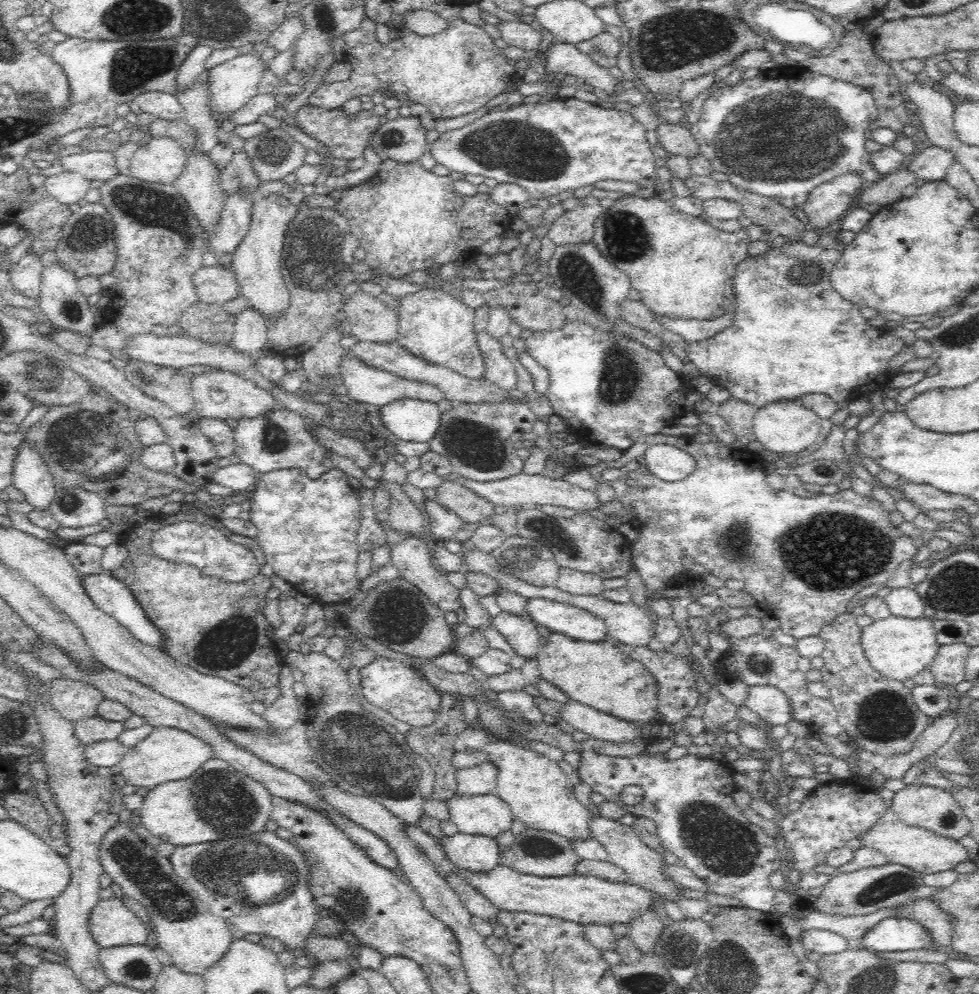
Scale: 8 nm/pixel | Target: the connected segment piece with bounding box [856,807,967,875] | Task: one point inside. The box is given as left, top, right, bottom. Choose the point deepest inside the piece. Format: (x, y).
(917, 848)

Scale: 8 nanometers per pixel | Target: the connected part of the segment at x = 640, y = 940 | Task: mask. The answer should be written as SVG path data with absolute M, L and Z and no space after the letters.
M648 908L630 920L629 937L642 952L650 953L654 944L658 942L663 928L662 917L654 909Z

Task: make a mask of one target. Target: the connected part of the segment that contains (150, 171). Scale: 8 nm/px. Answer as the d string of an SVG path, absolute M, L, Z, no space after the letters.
M156 136L141 143L131 159L130 175L138 180L172 185L187 162L186 150L172 136Z

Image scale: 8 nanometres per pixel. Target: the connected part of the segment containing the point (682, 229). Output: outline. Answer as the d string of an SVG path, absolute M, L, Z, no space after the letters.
M623 195L596 220L592 241L598 252L621 270L630 281L631 288L638 290L640 301L654 314L674 318L712 320L720 318L732 309L734 293L732 276L736 264L748 257L750 238L747 231L725 232L700 217L680 212L673 207L671 196L650 198Z

